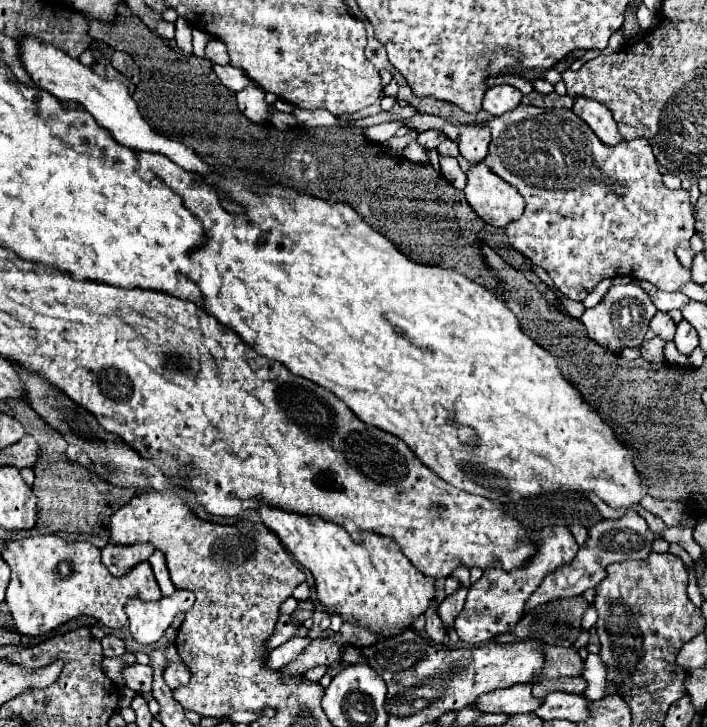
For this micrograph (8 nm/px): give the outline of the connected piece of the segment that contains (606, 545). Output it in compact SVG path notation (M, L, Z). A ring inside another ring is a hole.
M627 511L621 519L603 519L603 521L599 521L597 525L593 525L589 529L587 541L585 541L585 545L581 545L575 559L571 563L563 565L563 569L557 569L555 573L551 573L549 577L543 579L539 589L527 601L525 611L533 609L541 603L547 603L551 599L581 595L585 589L595 587L607 575L605 573L607 565L617 563L617 561L627 561L627 559L645 559L651 553L653 539L657 539L657 537L659 535L649 531L645 519L635 511Z

